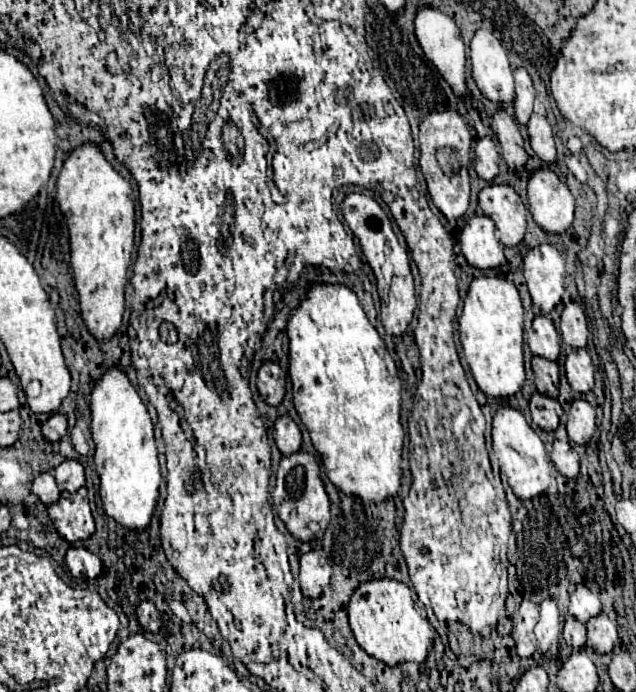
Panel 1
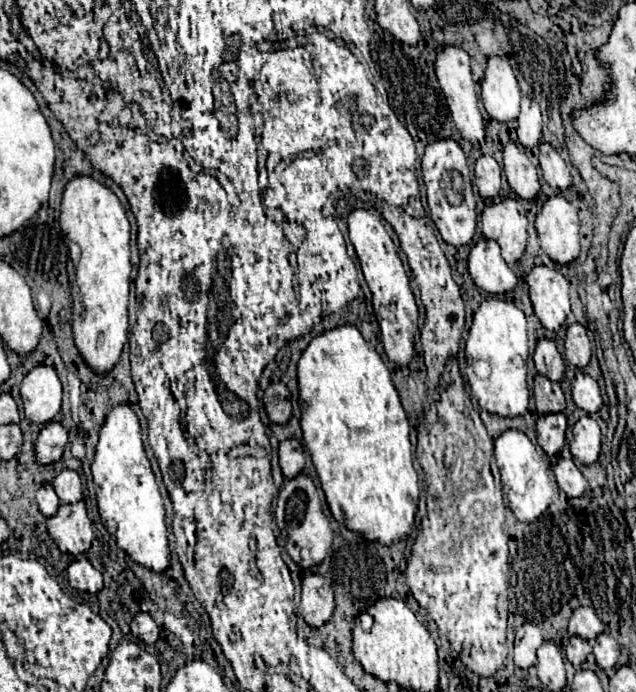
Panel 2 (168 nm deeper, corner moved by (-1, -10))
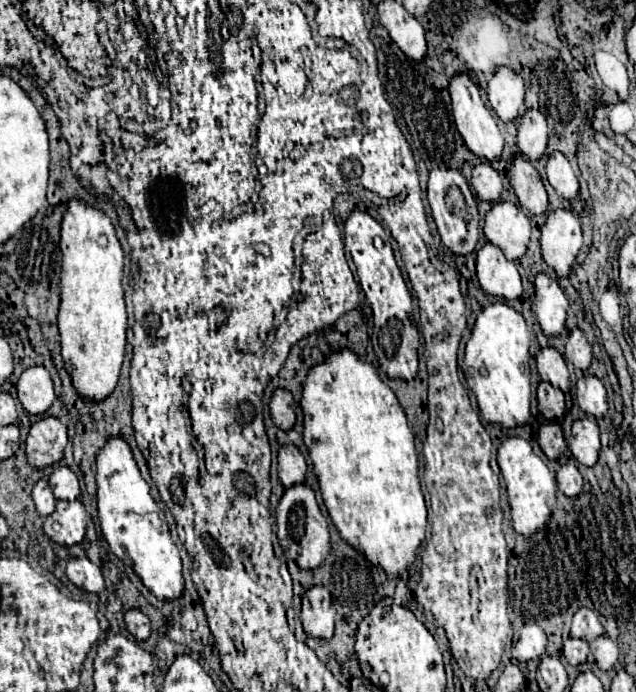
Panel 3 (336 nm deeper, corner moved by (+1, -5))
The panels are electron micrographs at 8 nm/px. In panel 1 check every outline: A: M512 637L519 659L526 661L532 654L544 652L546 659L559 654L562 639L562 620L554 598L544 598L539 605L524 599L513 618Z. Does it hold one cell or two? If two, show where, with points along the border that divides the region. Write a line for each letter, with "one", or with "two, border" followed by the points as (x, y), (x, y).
A: two, border (539, 605), (538, 619), (533, 627), (538, 651)

